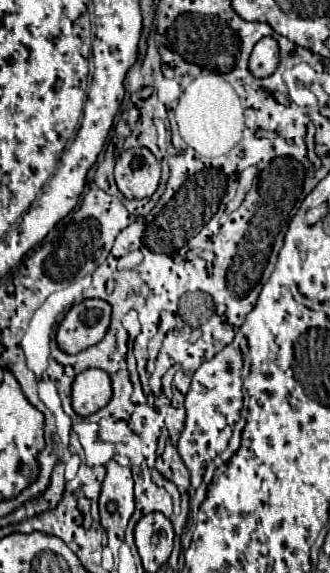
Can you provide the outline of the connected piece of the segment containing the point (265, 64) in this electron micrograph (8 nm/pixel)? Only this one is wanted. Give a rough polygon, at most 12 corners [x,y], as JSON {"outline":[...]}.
{"outline":[[262,38],[250,56],[256,78],[274,74],[280,62],[278,42]]}

